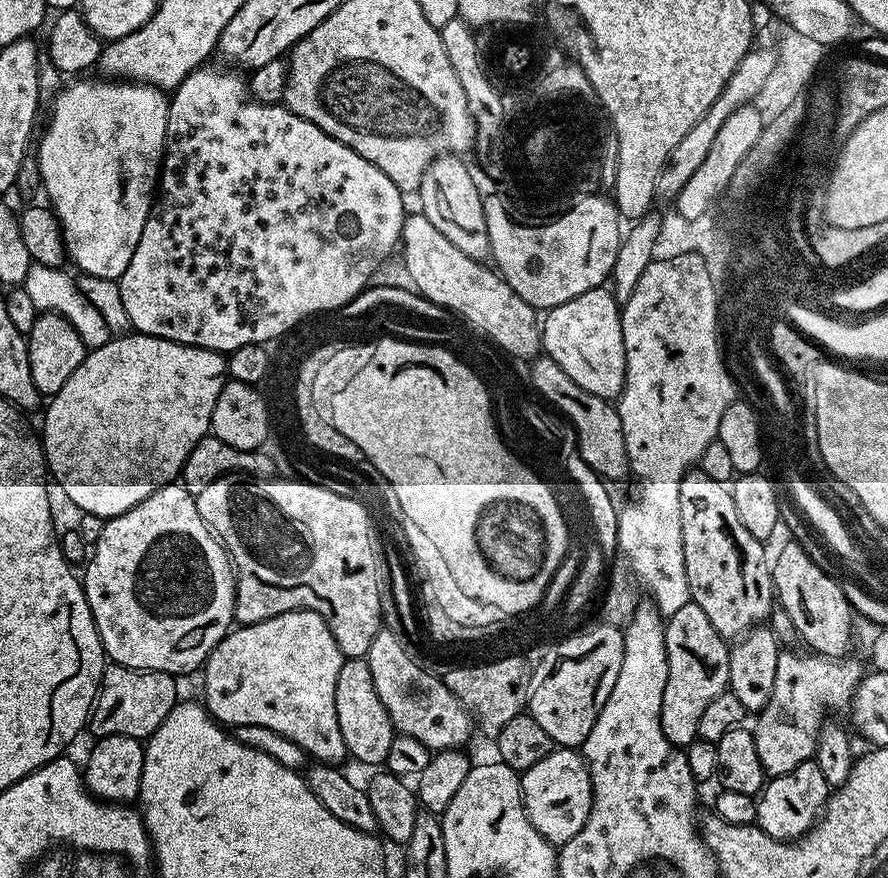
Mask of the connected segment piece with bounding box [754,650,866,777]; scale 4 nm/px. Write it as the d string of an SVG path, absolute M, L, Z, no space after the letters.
M796 650L781 651L778 658L778 670L774 674L774 694L770 694L770 702L758 714L760 720L754 727L756 745L758 746L758 758L762 762L765 773L769 777L781 776L794 766L813 759L816 755L816 739L820 733L823 714L827 708L840 708L851 705L852 695L865 675L866 668L863 668L856 660L849 658L829 658L819 654L807 654L799 656Z

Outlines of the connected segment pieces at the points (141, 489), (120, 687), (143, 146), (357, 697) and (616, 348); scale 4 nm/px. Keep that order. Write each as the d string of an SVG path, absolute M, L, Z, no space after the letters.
M120 334L115 338L109 338L101 348L91 349L85 355L78 370L74 370L74 374L70 374L70 378L66 378L66 386L62 386L62 390L58 390L56 395L47 401L48 409L44 412L42 447L44 463L51 479L54 484L54 479L56 479L56 484L64 491L65 498L81 513L105 518L126 514L126 510L138 506L138 502L150 498L150 494L154 494L162 486L173 483L179 477L190 450L194 450L194 446L203 436L209 435L218 394L222 394L228 379L228 361L223 352L215 352L209 348L195 348L189 344L176 344L173 340L163 340L157 336Z
M109 663L104 669L104 676L100 679L100 691L96 694L96 703L92 709L90 717L90 732L92 728L93 737L102 736L133 736L134 739L143 741L145 738L153 736L158 730L158 726L162 726L162 722L170 714L172 707L177 704L176 699L176 677L168 675L167 672L144 672L140 668L124 668L121 664Z
M80 78L77 84L70 83L67 86L61 88L57 93L54 100L50 104L50 109L52 113L48 116L48 129L44 132L44 141L40 144L40 156L38 155L39 171L41 177L48 178L48 176L60 176L60 205L55 206L54 212L59 219L59 226L62 229L63 241L66 245L67 255L72 258L73 262L80 267L79 271L86 276L97 276L98 278L110 278L114 281L119 281L121 274L126 270L126 266L130 266L130 258L134 258L134 250L138 246L138 238L142 238L142 230L146 226L146 218L149 212L152 210L154 203L154 189L158 184L158 169L161 167L162 161L164 159L164 139L166 138L166 126L168 125L168 102L169 97L165 95L163 91L159 88L152 87L151 84L137 84L135 82L117 82L112 78L99 78L100 80L84 80L88 78Z
M345 659L342 670L338 670L338 686L334 690L334 710L338 710L338 728L342 730L342 742L346 742L348 756L360 764L383 765L390 754L390 742L398 733L392 726L392 719L386 706L382 704L382 698L378 696L378 690L375 689L367 659Z
M601 286L547 309L542 316L543 351L558 362L582 390L590 390L595 396L608 392L619 394L624 388L626 346L622 342L621 311L613 293Z

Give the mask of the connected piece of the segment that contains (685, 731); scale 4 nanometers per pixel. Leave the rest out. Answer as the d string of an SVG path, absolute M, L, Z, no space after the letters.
M689 603L682 606L673 616L667 617L664 625L666 642L666 694L660 721L668 741L677 746L687 746L697 739L696 731L706 706L718 698L718 694L729 691L730 674L729 641L714 630L710 618L702 611L702 606Z

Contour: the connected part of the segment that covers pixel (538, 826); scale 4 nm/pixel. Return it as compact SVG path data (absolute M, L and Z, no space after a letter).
M553 747L552 752L542 758L542 762L534 762L534 766L522 773L520 792L524 796L524 809L529 822L534 826L534 830L538 830L538 834L542 834L542 838L546 838L548 844L563 846L570 842L570 838L574 838L574 834L578 834L578 830L582 830L582 826L586 826L586 818L592 809L592 775L588 763L577 749Z

